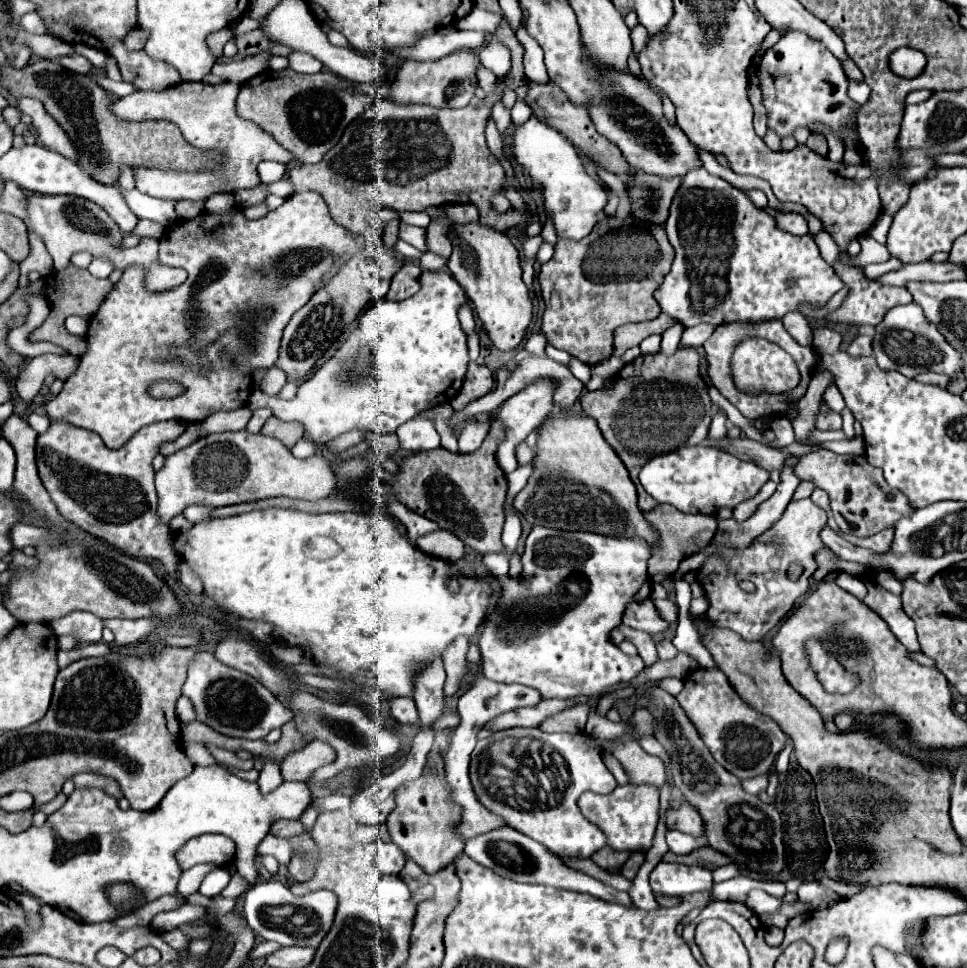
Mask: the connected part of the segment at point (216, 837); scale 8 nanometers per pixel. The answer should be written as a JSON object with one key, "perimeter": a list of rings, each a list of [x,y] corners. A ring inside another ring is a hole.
{"perimeter":[[[202,834],[198,838],[188,840],[182,850],[178,852],[176,860],[182,872],[190,870],[196,864],[212,862],[212,864],[226,864],[230,866],[234,860],[236,844],[222,834]]]}

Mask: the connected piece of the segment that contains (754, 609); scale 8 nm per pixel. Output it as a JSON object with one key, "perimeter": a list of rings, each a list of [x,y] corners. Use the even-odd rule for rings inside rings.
{"perimeter":[[[810,498],[792,500],[782,518],[756,536],[748,548],[722,548],[710,556],[696,572],[696,580],[704,588],[708,598],[708,610],[704,618],[720,628],[738,632],[744,640],[762,640],[808,590],[808,580],[816,572],[816,554],[826,548],[820,532],[826,526],[826,512],[818,508]],[[738,582],[754,582],[754,592],[744,592]]]}

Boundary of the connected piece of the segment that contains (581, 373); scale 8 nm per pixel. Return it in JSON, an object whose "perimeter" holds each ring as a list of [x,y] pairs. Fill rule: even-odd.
{"perimeter":[[[572,358],[570,364],[568,364],[568,368],[570,368],[570,372],[572,372],[578,380],[582,380],[584,384],[588,382],[588,378],[590,378],[590,368],[588,368],[588,364],[580,362],[578,358]]]}

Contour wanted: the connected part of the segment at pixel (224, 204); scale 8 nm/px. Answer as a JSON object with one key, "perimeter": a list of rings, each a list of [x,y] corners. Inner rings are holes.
{"perimeter":[[[214,194],[214,196],[210,196],[206,200],[206,208],[212,210],[212,212],[216,212],[216,214],[228,212],[228,208],[234,206],[234,204],[236,204],[236,200],[234,200],[232,194]]]}

